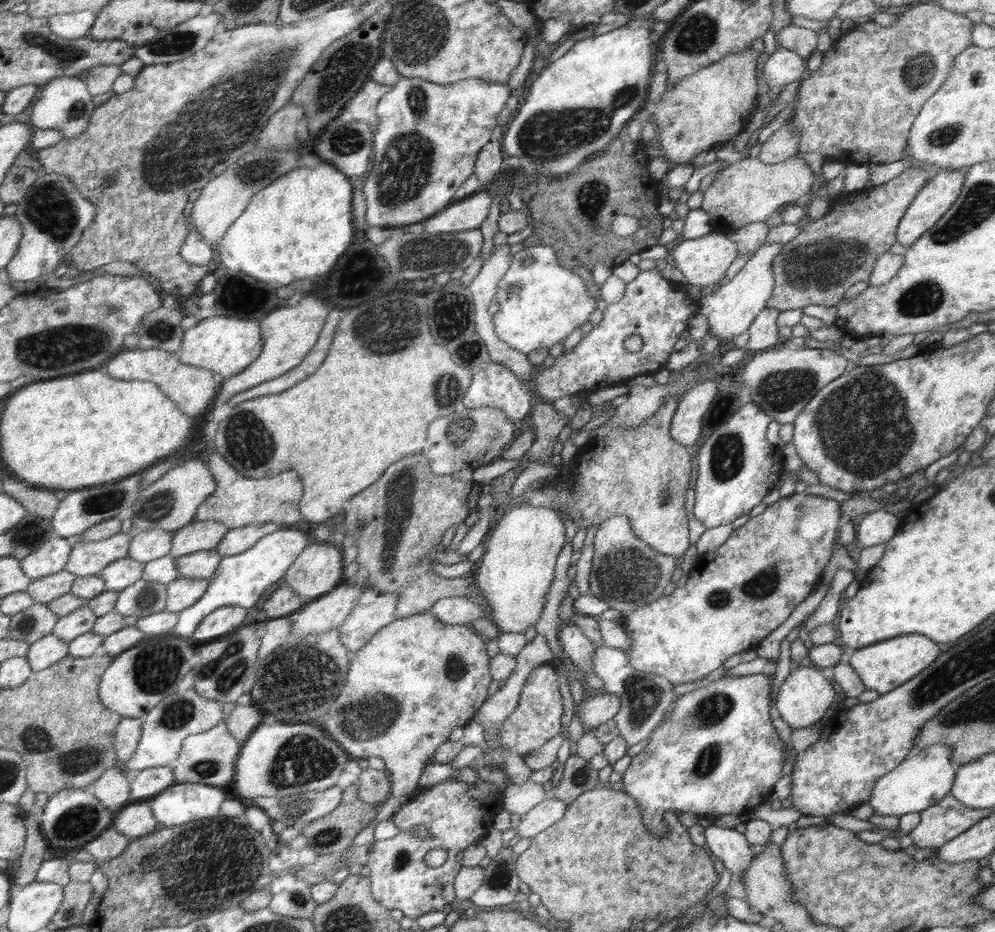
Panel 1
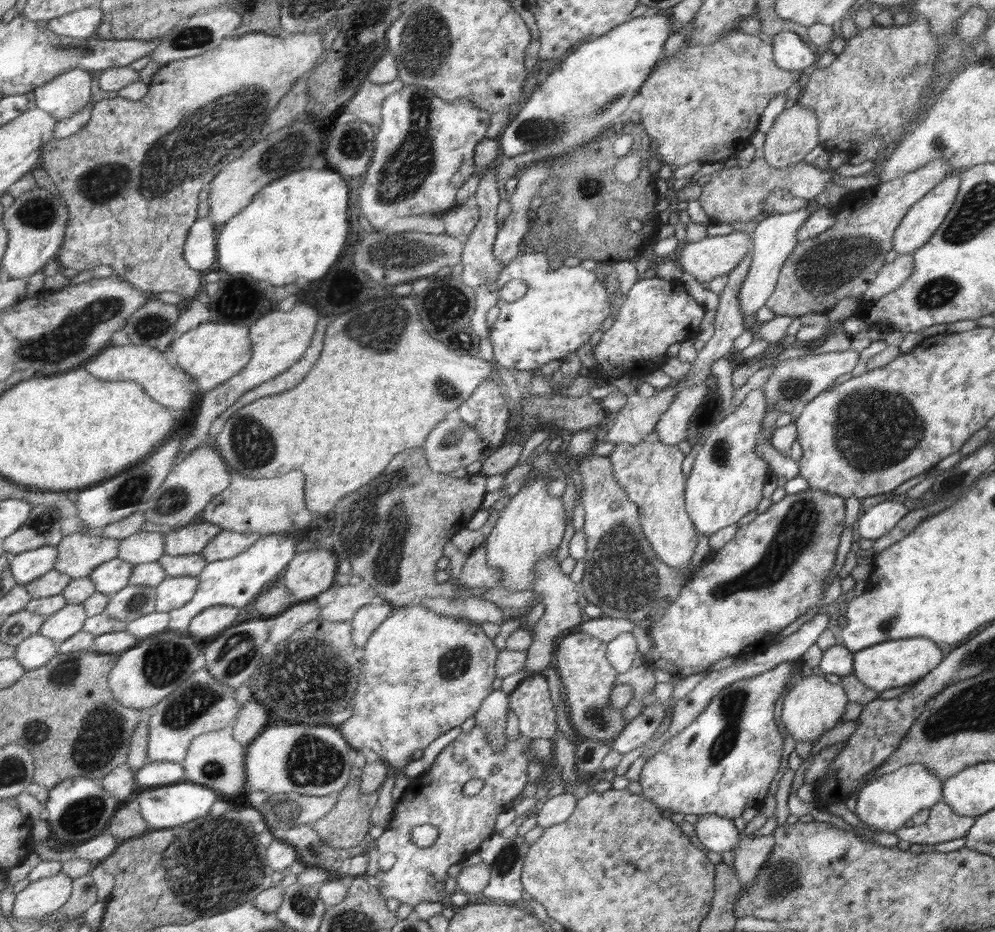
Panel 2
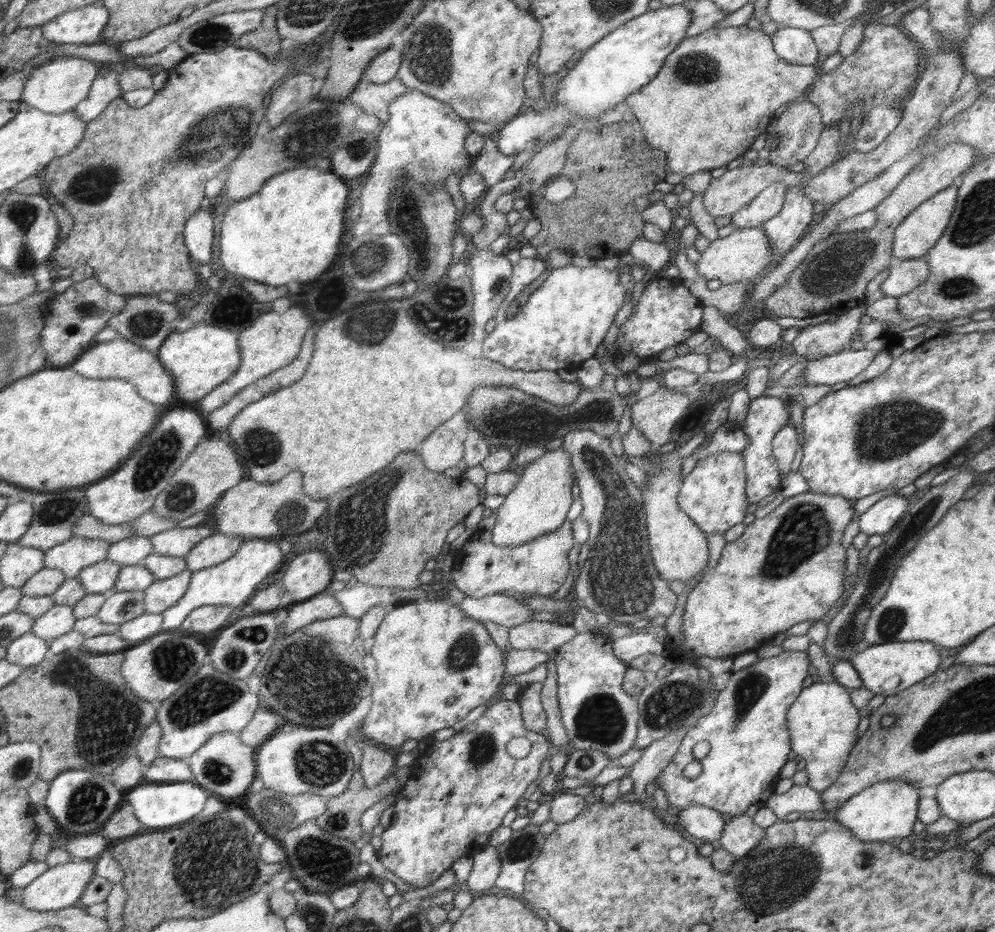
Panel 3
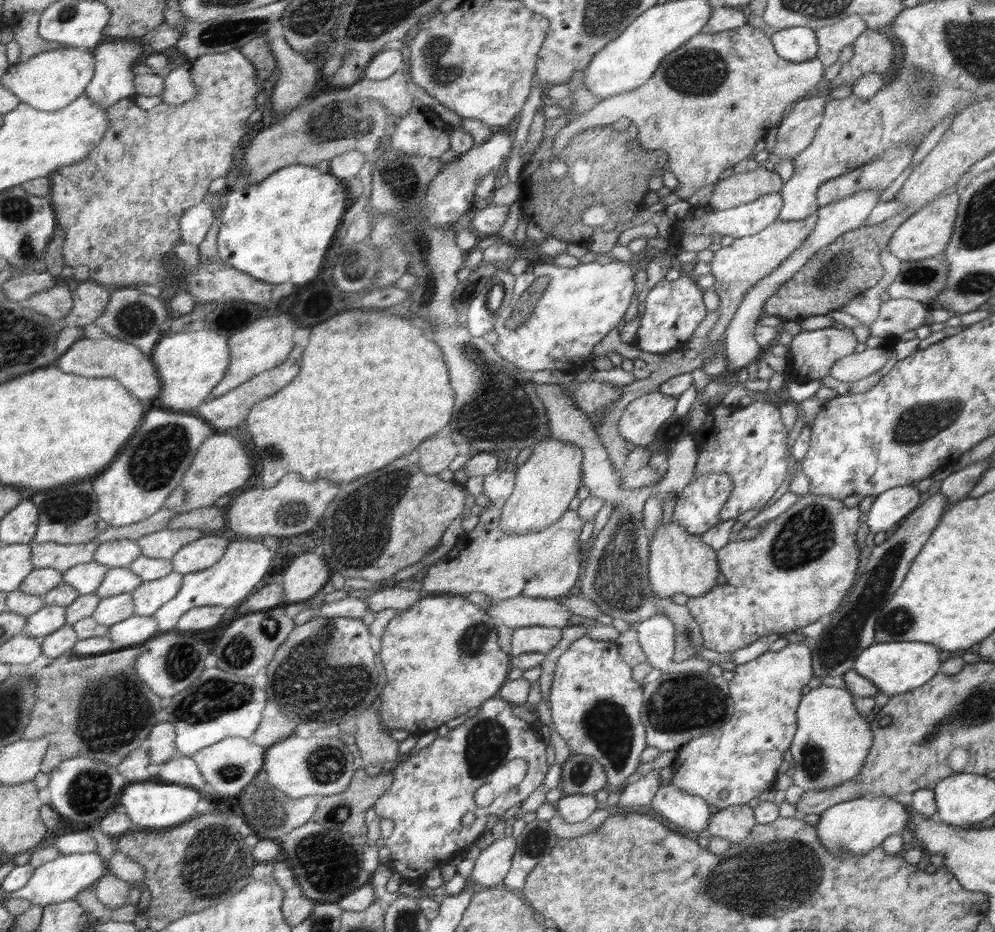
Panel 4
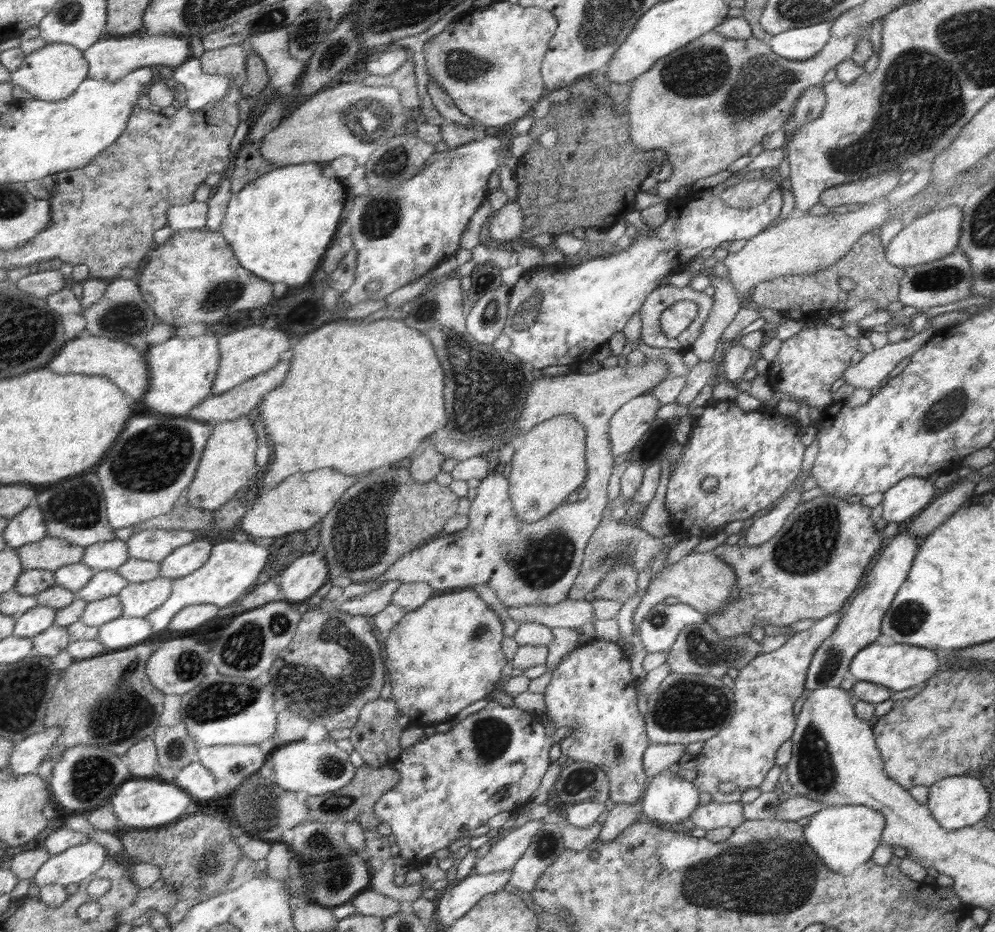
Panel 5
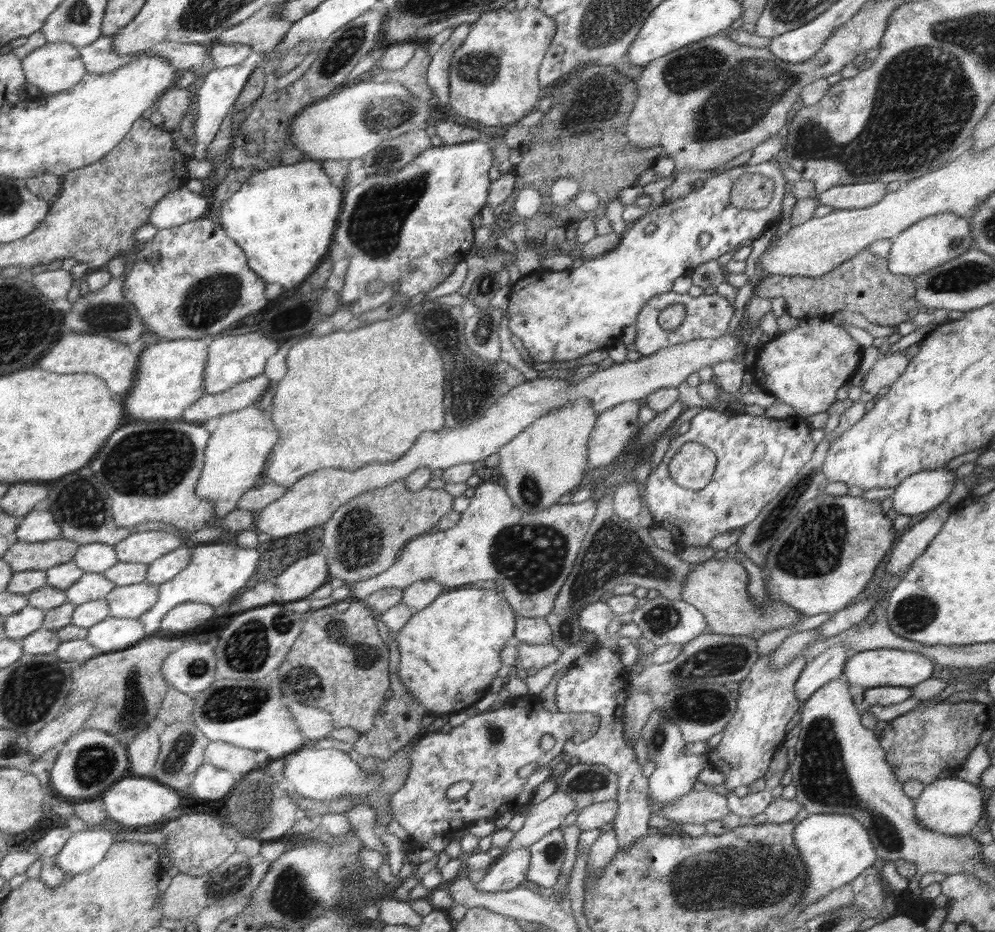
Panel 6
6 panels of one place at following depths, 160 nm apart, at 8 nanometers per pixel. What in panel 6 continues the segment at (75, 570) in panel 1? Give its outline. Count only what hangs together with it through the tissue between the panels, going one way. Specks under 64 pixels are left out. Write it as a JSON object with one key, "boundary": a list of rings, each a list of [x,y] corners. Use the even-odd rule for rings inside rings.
{"boundary":[[[63,536],[39,543],[18,541],[13,539],[10,548],[2,559],[8,561],[14,572],[23,570],[48,570],[53,566],[70,562],[80,545]]]}

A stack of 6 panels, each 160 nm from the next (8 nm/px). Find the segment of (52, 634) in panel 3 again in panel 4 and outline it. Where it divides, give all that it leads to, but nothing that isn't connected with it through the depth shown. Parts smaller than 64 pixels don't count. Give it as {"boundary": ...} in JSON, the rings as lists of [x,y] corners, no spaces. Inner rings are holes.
{"boundary":[[[44,605],[39,612],[27,618],[21,633],[33,637],[45,637],[66,623],[66,607]]]}

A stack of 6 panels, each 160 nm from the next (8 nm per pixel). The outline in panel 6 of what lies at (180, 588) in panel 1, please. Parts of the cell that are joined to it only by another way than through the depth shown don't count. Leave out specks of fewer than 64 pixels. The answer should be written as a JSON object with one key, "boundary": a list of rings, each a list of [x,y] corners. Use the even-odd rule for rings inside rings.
{"boundary":[[[144,581],[116,586],[105,599],[110,617],[138,619],[157,601],[157,585]]]}

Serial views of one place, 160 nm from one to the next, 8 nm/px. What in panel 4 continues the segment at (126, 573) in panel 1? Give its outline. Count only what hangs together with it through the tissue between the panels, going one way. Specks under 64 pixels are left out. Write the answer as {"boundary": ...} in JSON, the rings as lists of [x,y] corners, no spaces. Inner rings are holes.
{"boundary":[[[93,560],[77,564],[62,573],[63,582],[78,590],[80,595],[94,593],[103,581],[109,566],[98,564]]]}

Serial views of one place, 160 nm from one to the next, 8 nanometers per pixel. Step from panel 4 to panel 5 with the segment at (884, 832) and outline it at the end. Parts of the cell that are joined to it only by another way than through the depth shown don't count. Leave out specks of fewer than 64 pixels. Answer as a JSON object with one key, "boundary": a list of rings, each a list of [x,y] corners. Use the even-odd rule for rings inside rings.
{"boundary":[[[864,805],[826,807],[811,817],[810,824],[804,828],[804,839],[820,860],[823,860],[826,868],[842,875],[850,875],[856,867],[872,859],[876,848],[881,846],[884,826],[884,815]]]}

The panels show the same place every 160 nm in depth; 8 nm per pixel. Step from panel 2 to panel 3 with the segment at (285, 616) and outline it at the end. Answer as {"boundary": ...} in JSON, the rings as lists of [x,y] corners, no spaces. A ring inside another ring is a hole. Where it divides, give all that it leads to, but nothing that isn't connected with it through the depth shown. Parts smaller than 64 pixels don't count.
{"boundary":[[[320,593],[306,602],[292,606],[287,618],[282,623],[285,635],[292,634],[295,630],[318,620],[341,616],[343,608],[336,597]]]}

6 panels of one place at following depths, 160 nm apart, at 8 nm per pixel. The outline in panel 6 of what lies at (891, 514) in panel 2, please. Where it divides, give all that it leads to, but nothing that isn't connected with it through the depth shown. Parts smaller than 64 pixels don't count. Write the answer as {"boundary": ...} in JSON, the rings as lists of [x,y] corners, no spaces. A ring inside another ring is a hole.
{"boundary":[[[947,468],[918,472],[895,487],[892,508],[913,516],[944,504],[954,488],[957,474]]]}

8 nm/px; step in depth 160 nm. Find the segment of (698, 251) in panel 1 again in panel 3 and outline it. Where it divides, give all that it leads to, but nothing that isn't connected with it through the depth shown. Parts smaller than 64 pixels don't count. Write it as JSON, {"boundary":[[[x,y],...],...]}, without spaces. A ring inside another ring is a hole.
{"boundary":[[[760,226],[735,230],[729,236],[718,238],[701,253],[696,263],[696,270],[700,271],[707,279],[720,279],[722,285],[745,282],[750,284],[756,280],[771,262],[773,248],[767,239],[765,230]]]}

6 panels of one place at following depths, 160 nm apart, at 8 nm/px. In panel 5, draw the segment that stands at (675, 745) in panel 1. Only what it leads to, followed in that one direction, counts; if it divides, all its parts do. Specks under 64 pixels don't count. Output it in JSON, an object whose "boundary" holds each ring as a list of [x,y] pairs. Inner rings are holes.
{"boundary":[[[841,614],[818,619],[808,629],[791,635],[789,639],[772,652],[760,653],[751,660],[734,679],[733,695],[735,711],[731,721],[706,740],[702,752],[694,758],[698,760],[697,775],[693,783],[700,792],[711,794],[717,803],[738,802],[747,788],[759,787],[766,773],[775,765],[775,756],[783,742],[793,735],[796,715],[794,704],[802,696],[808,667],[816,649],[833,634],[840,622]],[[722,782],[736,782],[736,791],[721,793],[718,786]]]}

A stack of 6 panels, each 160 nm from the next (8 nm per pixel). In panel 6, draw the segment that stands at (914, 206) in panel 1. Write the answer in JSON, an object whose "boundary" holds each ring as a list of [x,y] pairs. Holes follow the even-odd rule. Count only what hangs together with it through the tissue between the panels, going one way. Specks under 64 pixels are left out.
{"boundary":[[[953,212],[928,216],[892,238],[887,257],[887,267],[891,273],[912,277],[928,272],[945,262],[954,260],[974,246],[970,220]]]}

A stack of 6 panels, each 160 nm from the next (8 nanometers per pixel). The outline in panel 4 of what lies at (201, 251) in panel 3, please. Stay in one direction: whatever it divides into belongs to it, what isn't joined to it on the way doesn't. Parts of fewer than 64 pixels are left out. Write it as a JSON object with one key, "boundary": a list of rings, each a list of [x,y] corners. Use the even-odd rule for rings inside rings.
{"boundary":[[[210,203],[195,204],[194,207],[183,211],[180,227],[183,241],[188,244],[199,244],[206,238],[207,230],[213,221]]]}

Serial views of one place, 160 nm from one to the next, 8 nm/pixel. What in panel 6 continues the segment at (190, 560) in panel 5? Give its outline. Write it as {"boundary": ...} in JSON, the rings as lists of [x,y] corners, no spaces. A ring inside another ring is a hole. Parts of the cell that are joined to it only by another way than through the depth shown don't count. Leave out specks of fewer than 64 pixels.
{"boundary":[[[191,543],[168,552],[160,559],[153,560],[148,567],[145,582],[148,584],[162,584],[172,580],[188,563],[191,557]]]}

